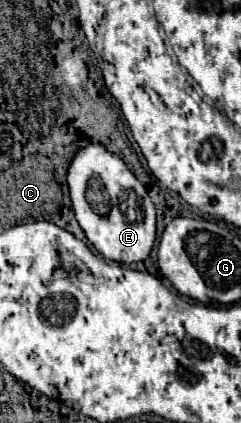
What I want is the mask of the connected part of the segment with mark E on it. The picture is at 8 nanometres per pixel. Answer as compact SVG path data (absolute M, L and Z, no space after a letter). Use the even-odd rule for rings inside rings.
M91 142L89 146L77 150L73 162L69 162L67 168L67 186L77 222L103 258L131 264L149 256L155 244L155 206L147 194L147 188L135 178L135 174L117 154L105 150L101 142ZM91 178L99 178L101 186L105 188L109 202L105 214L97 212L97 208L87 202L87 188Z

